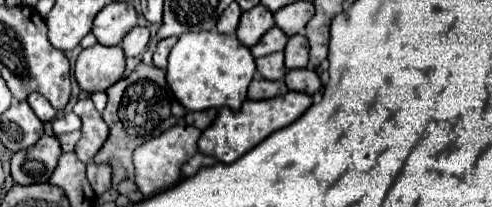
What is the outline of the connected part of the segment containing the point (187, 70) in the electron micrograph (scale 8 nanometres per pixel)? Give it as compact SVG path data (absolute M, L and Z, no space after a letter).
M185 32L185 36L179 36L169 54L167 84L177 102L189 112L221 106L239 110L253 76L255 58L251 56L249 48L243 46L235 36L225 36L217 32Z

